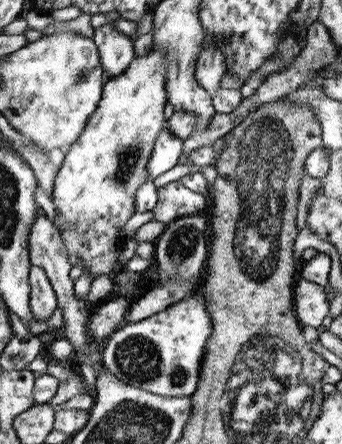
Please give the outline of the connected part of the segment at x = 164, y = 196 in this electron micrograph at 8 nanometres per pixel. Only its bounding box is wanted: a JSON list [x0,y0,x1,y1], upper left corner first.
[152,180,205,225]

